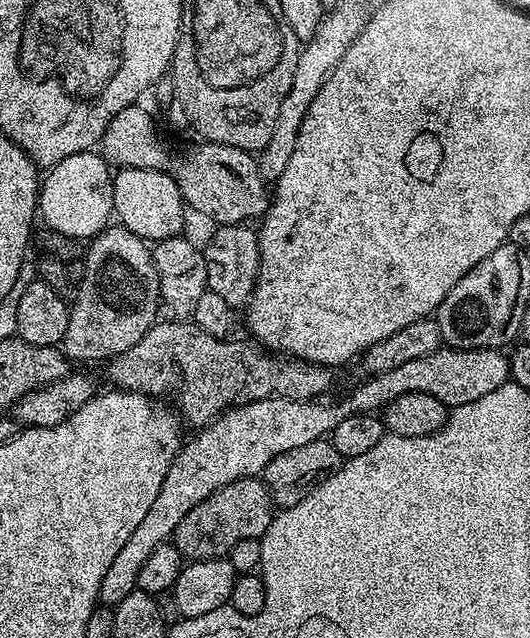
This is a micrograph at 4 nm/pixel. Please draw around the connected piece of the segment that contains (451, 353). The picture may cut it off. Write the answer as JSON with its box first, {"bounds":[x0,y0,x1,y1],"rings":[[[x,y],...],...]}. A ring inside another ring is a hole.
{"bounds":[99,346,510,606],"rings":[[[441,346],[426,357],[401,363],[378,375],[367,375],[362,380],[363,384],[356,385],[343,400],[335,404],[274,398],[256,399],[252,403],[228,408],[222,415],[203,425],[194,438],[189,437],[179,448],[172,466],[168,466],[168,474],[164,474],[160,494],[156,494],[148,514],[144,514],[144,522],[132,530],[128,542],[120,546],[120,554],[116,554],[112,566],[108,566],[104,582],[100,582],[99,601],[106,606],[124,602],[124,598],[138,588],[138,575],[144,562],[148,562],[148,554],[173,537],[180,522],[184,522],[193,508],[232,482],[261,477],[276,454],[329,437],[336,426],[344,422],[344,418],[357,412],[377,413],[400,398],[400,394],[432,394],[432,398],[441,404],[455,408],[464,402],[476,402],[476,398],[484,398],[484,394],[492,394],[492,390],[504,386],[509,380],[510,357],[505,351],[497,348]]]}

